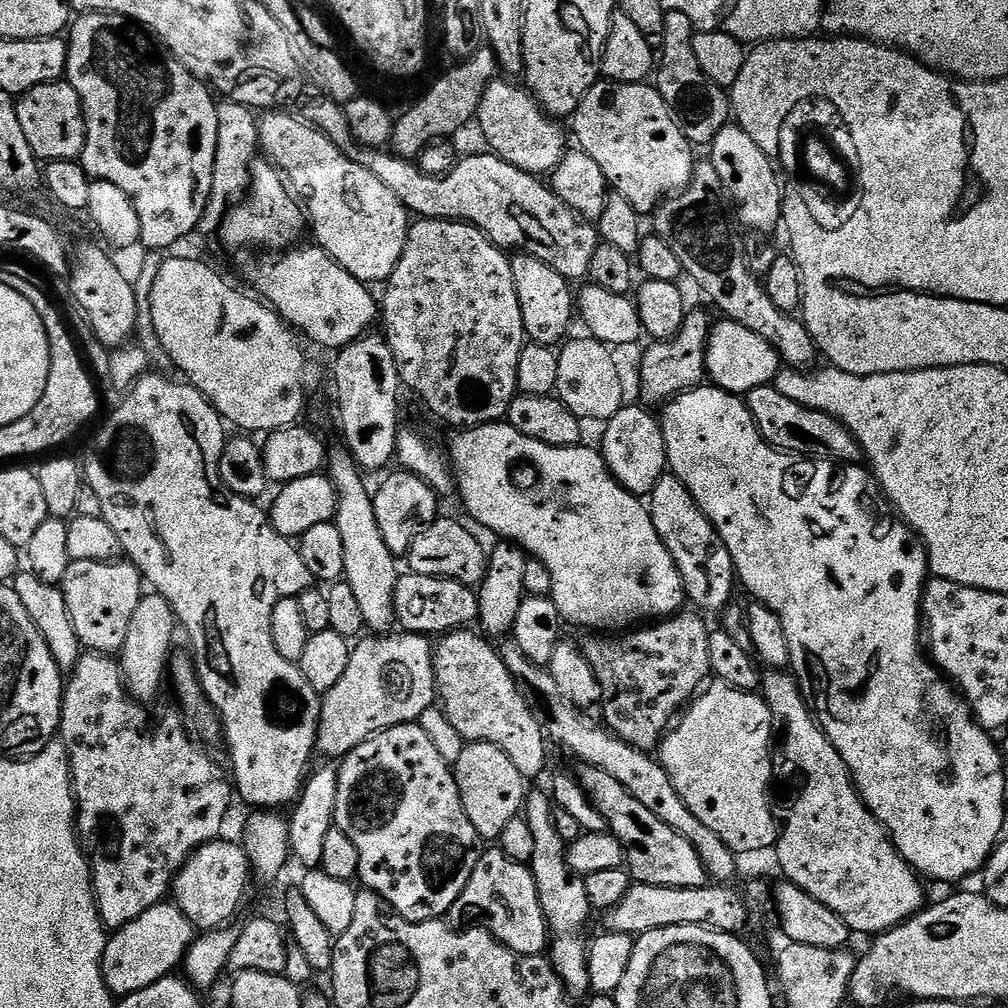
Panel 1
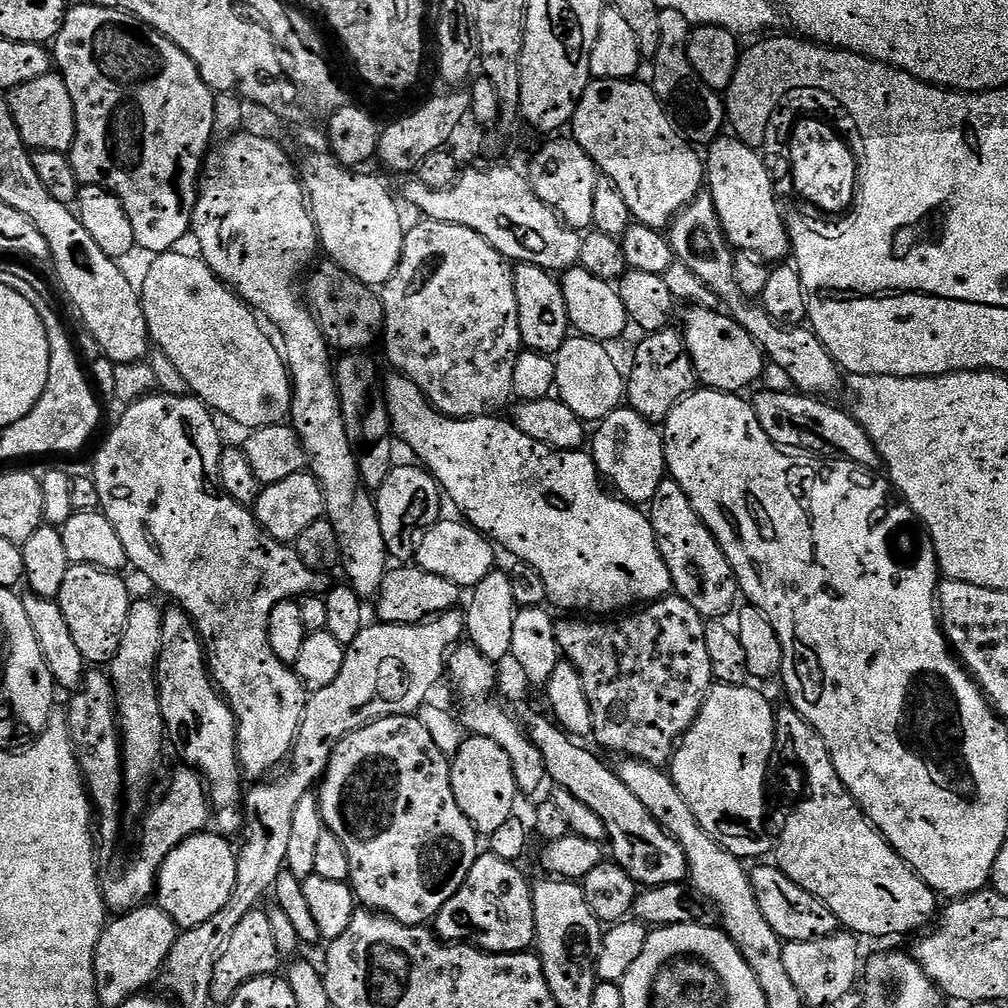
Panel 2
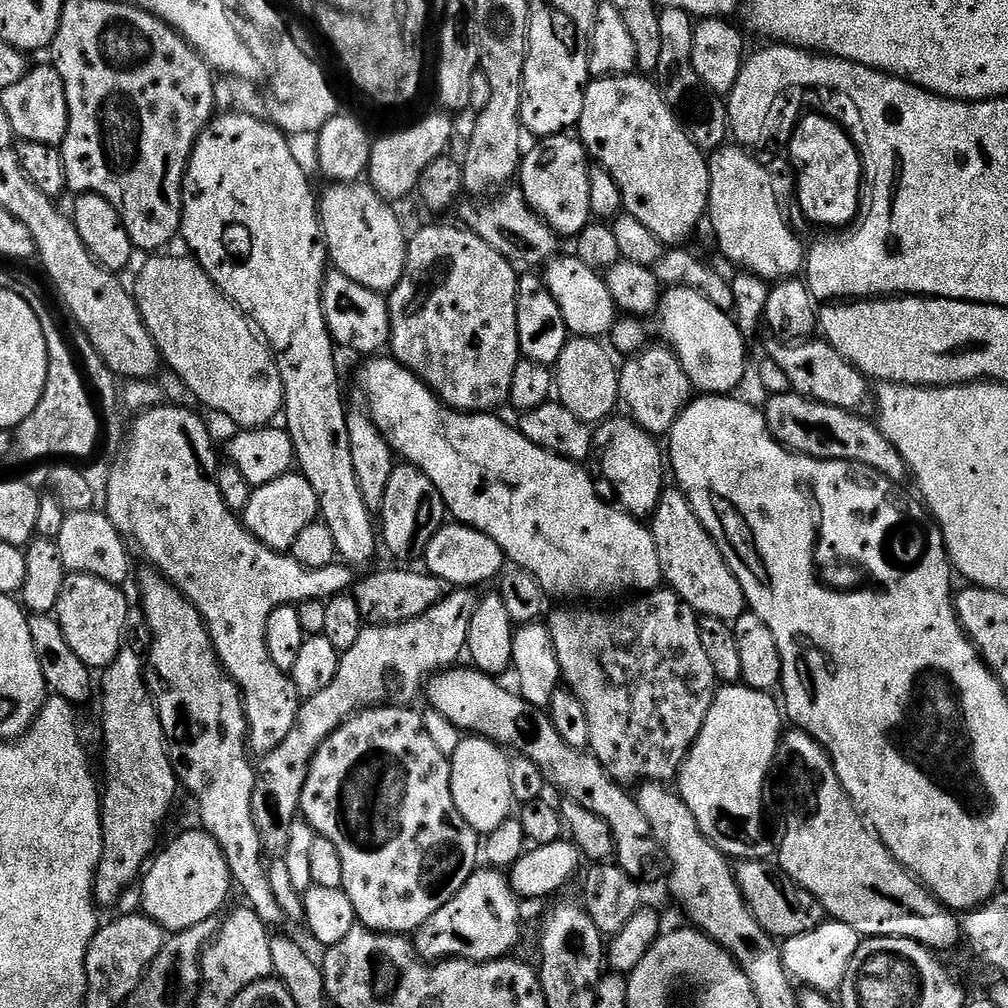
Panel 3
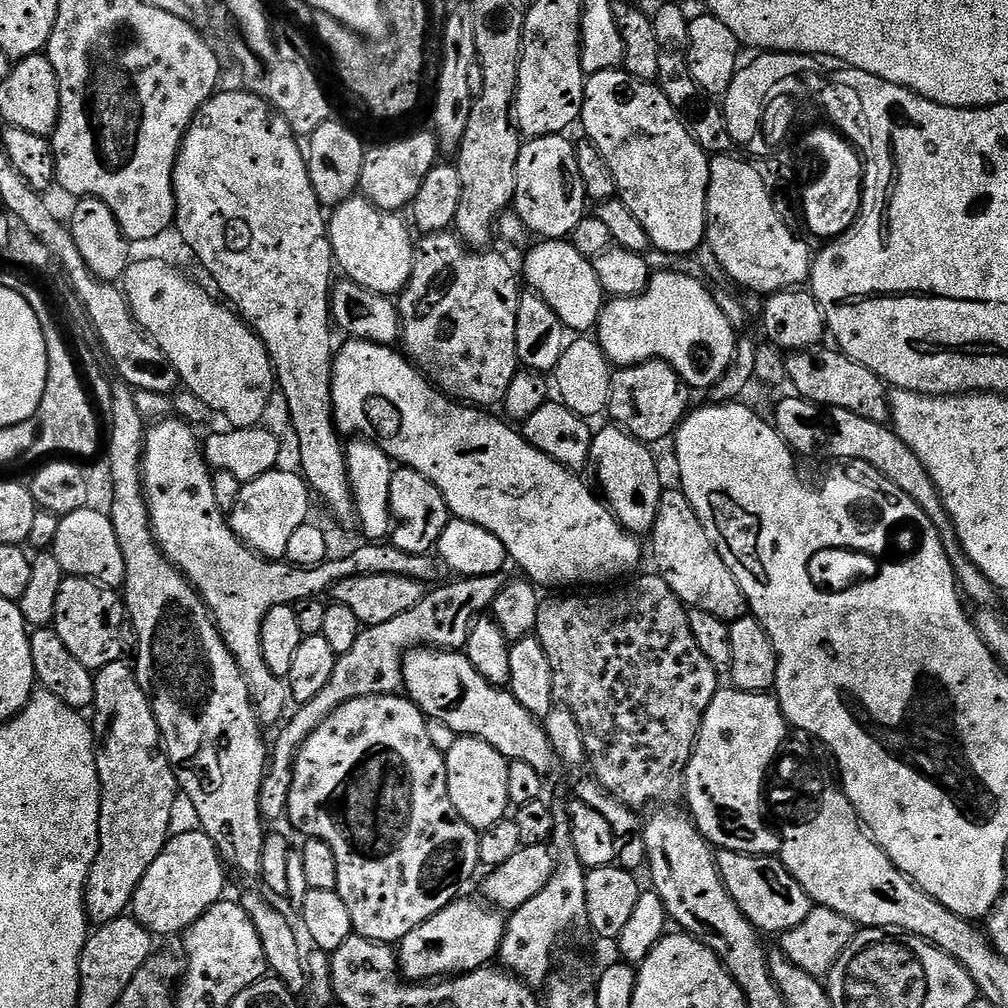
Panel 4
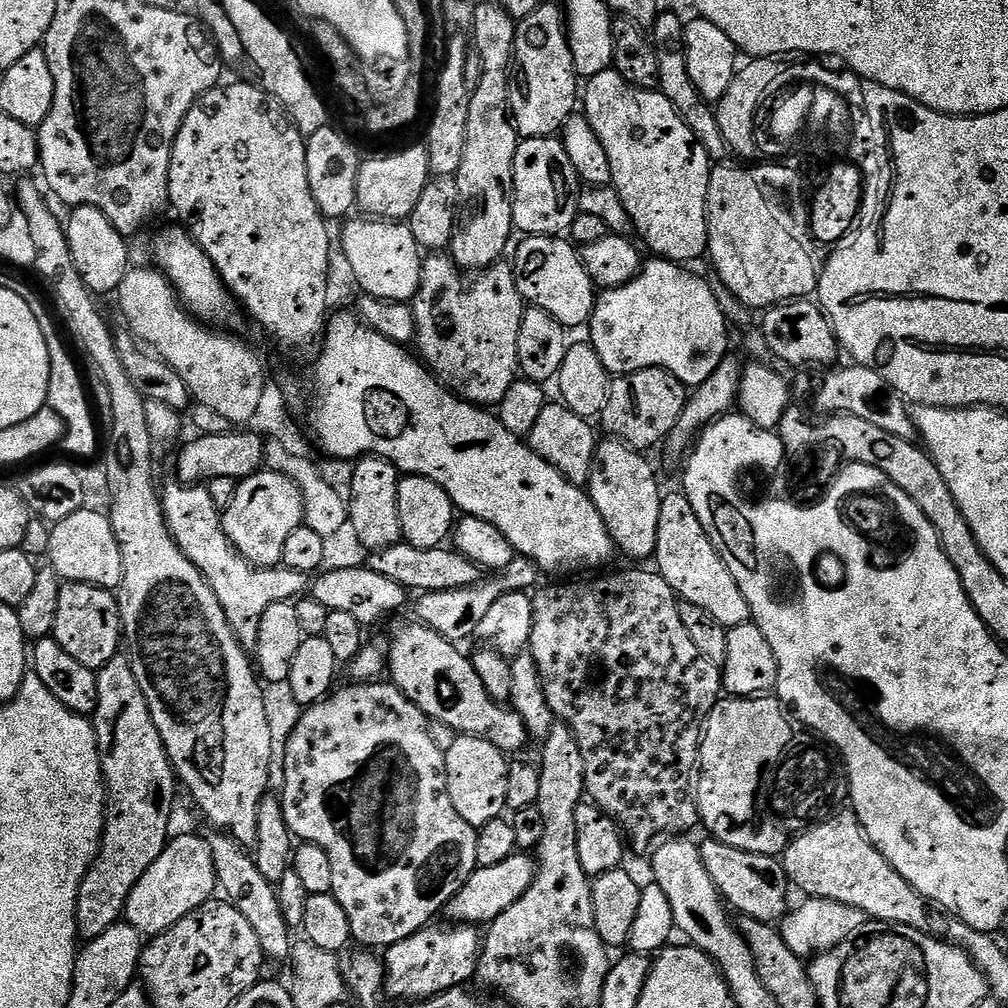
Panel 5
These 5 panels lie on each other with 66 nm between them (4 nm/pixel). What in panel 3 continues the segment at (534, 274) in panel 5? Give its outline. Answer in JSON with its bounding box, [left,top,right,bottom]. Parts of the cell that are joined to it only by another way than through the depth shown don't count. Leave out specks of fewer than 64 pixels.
[543,254,618,338]

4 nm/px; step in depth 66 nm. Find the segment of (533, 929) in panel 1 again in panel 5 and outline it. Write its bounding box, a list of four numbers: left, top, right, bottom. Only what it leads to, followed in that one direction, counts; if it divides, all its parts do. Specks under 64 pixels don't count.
[383,924,482,1001]

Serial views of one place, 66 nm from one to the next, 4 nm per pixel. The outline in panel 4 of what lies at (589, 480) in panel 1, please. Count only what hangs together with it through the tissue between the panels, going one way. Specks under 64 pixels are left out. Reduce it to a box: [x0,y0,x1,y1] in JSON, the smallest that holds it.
[332,338,641,590]

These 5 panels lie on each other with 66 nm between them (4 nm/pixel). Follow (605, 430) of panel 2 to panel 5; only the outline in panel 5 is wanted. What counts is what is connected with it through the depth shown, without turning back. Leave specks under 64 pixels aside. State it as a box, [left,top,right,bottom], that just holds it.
[586,438,662,562]

